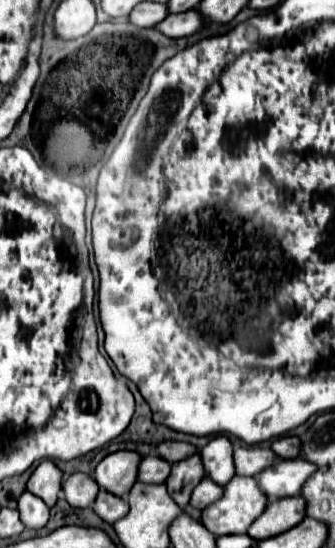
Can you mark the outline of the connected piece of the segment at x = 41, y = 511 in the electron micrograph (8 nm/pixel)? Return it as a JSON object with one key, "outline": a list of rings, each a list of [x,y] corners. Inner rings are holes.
{"outline":[[[24,492],[18,500],[18,512],[20,512],[20,520],[24,522],[26,528],[44,528],[46,522],[48,522],[48,516],[50,516],[50,510],[48,506],[34,494],[30,492]]]}

